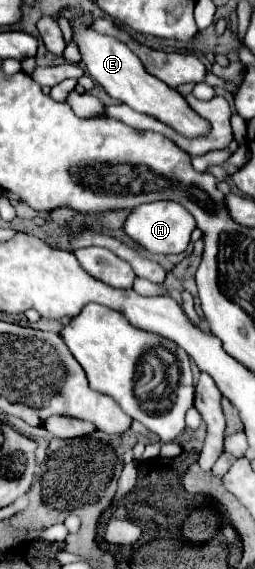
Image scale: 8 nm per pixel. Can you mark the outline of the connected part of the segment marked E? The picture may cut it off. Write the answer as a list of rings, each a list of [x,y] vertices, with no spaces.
[[[72,23],[72,33],[74,33],[74,43],[78,45],[78,51],[82,55],[82,63],[86,65],[92,79],[98,85],[102,85],[110,97],[114,97],[120,103],[130,105],[138,113],[156,117],[158,121],[174,127],[174,131],[178,131],[190,139],[204,135],[210,129],[210,125],[206,125],[204,119],[190,109],[186,99],[176,89],[168,87],[158,77],[154,77],[146,71],[142,61],[122,41],[96,33],[90,25],[82,25],[82,23]]]

